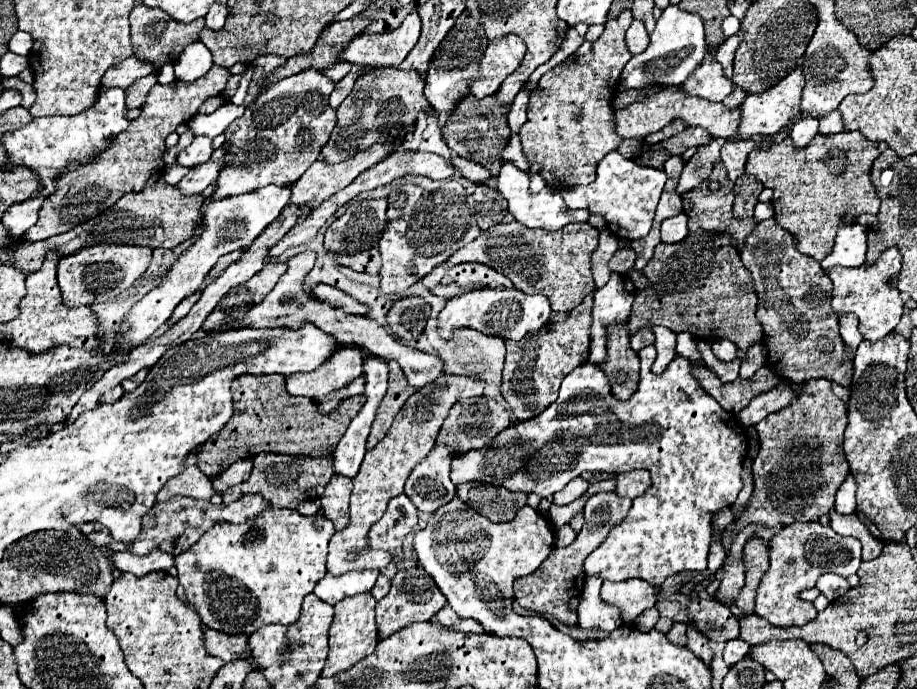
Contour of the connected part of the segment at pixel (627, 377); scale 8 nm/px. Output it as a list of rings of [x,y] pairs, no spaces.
[[[623,324],[607,330],[607,360],[601,366],[611,382],[611,392],[619,400],[627,400],[639,382],[639,356],[629,346],[629,330]]]

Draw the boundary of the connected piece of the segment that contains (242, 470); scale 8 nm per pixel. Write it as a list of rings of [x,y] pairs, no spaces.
[[[239,460],[239,462],[233,462],[225,472],[221,472],[215,482],[213,482],[213,488],[215,492],[223,492],[235,484],[241,484],[249,478],[249,472],[251,472],[251,460]]]

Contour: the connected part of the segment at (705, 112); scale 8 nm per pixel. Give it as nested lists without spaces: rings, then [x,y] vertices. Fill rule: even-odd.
[[[653,86],[641,90],[643,98],[639,102],[633,102],[631,106],[617,108],[613,106],[613,118],[615,118],[615,134],[621,138],[645,138],[651,132],[661,130],[673,120],[681,120],[687,126],[701,126],[705,128],[711,136],[721,136],[721,138],[731,138],[737,134],[739,126],[739,110],[729,110],[723,104],[713,104],[707,102],[705,98],[691,96],[679,86]]]

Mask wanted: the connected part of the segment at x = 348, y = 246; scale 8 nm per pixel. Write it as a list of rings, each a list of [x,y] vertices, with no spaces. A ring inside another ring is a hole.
[[[387,200],[351,202],[341,218],[325,232],[325,250],[329,254],[357,254],[377,248],[381,232],[387,226]]]

